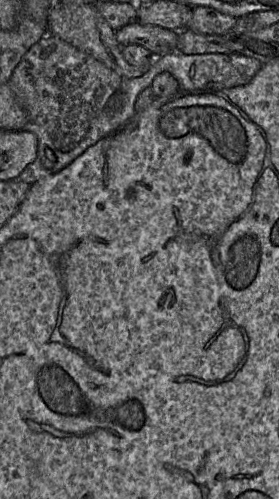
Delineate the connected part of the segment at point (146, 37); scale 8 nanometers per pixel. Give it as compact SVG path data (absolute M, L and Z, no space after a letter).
M131 22L116 30L116 39L121 46L139 45L151 52L154 57L161 57L176 50L179 31L158 26L140 25Z

